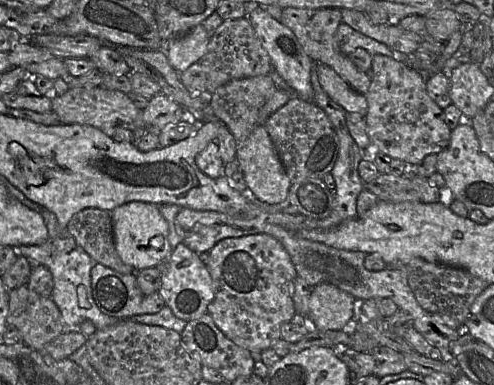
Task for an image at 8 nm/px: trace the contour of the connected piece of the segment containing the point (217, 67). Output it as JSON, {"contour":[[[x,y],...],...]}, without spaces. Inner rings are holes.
{"contour":[[[246,17],[223,20],[211,35],[207,53],[199,60],[199,63],[207,67],[206,87],[209,93],[231,80],[269,75],[274,70],[267,51]]]}

